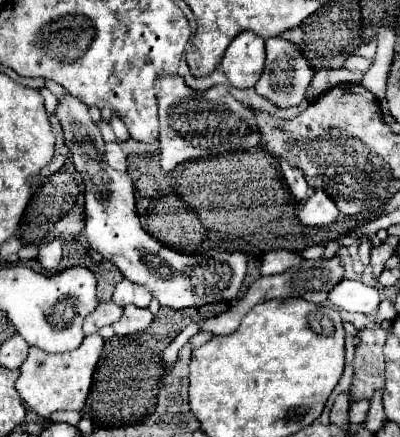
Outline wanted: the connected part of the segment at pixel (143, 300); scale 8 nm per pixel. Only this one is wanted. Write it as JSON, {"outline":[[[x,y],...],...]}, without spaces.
{"outline":[[[127,279],[119,281],[115,285],[115,293],[113,293],[113,303],[117,303],[119,307],[125,307],[125,305],[137,305],[137,307],[147,307],[151,301],[151,293],[141,287],[141,285],[135,285]]]}

